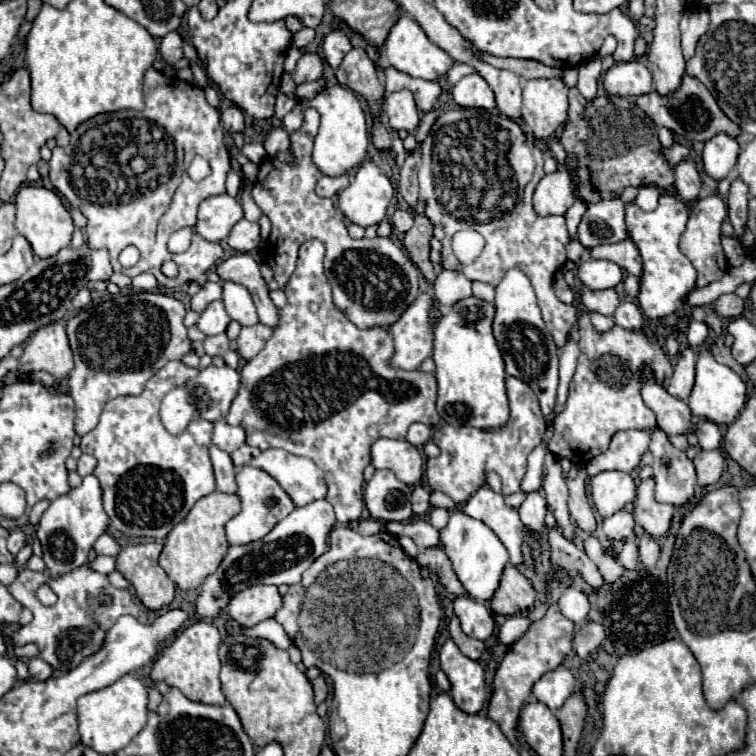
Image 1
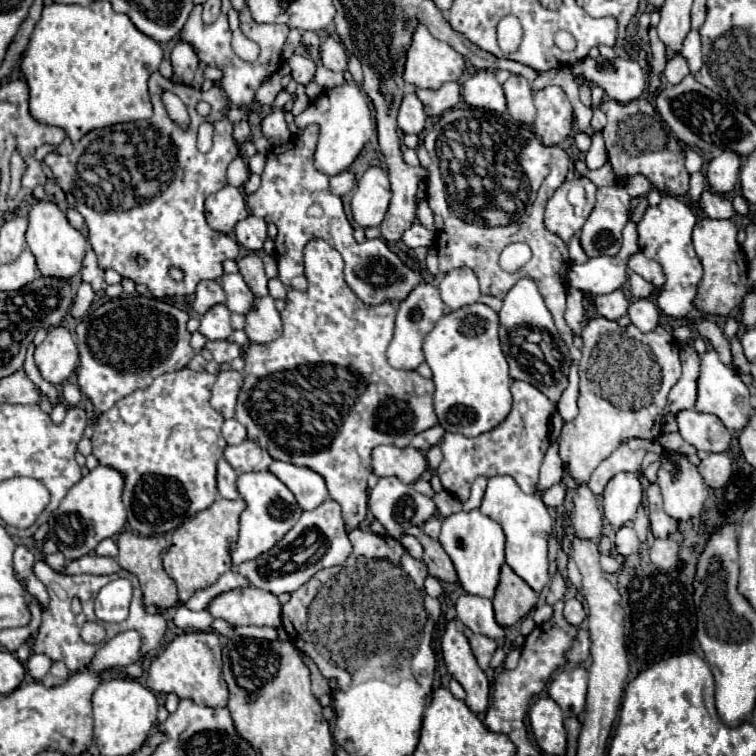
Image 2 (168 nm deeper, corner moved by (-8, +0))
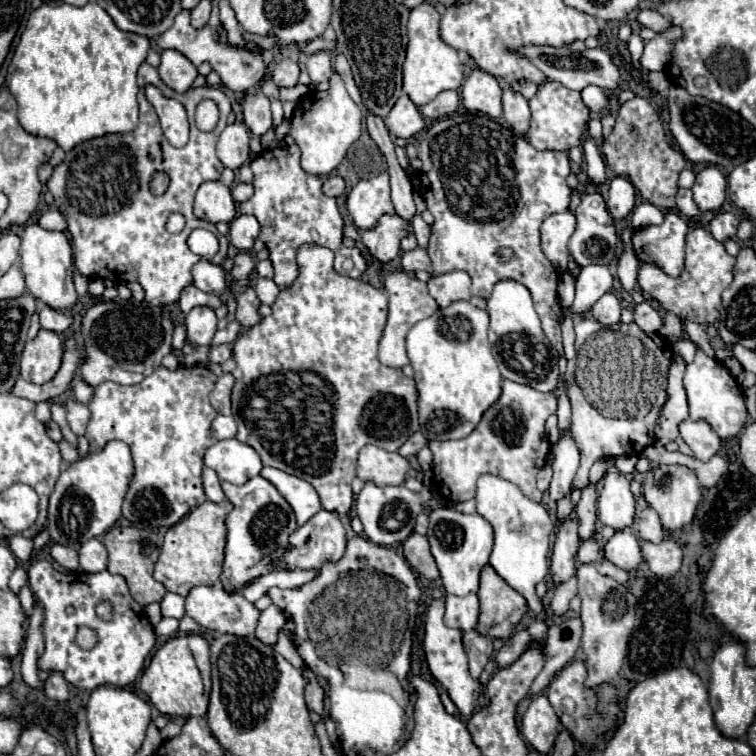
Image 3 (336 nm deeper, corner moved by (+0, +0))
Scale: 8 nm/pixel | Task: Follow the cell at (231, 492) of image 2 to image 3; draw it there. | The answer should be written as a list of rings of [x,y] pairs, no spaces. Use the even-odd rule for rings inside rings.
[[[204,469],[202,479],[204,479],[204,493],[206,493],[206,497],[210,501],[214,501],[214,503],[222,503],[226,495],[224,495],[224,491],[220,487],[220,479],[214,473],[214,469]]]

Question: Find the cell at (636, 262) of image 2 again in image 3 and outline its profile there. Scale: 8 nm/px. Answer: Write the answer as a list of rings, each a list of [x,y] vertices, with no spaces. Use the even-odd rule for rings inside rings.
[[[694,227],[686,235],[686,269],[680,277],[670,277],[652,263],[640,261],[638,285],[644,293],[656,299],[668,313],[700,325],[712,325],[720,317],[722,291],[730,287],[736,257],[726,253],[722,241],[714,239],[704,227]]]

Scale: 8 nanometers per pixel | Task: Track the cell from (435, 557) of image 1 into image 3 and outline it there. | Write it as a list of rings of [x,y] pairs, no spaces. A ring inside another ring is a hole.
[[[412,533],[404,543],[404,557],[406,561],[426,579],[438,579],[438,565],[434,565],[434,557],[430,553],[430,545],[428,539],[424,535]]]

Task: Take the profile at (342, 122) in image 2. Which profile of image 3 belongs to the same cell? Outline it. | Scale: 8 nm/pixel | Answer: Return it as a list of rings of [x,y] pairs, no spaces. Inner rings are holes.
[[[338,73],[330,77],[328,91],[310,91],[308,95],[304,95],[292,115],[290,129],[290,135],[302,151],[302,169],[320,177],[326,177],[330,171],[334,171],[344,159],[348,147],[358,141],[362,133],[362,119],[364,111],[350,99]]]

